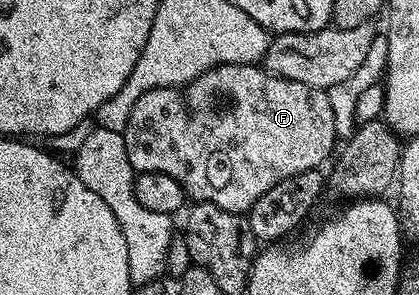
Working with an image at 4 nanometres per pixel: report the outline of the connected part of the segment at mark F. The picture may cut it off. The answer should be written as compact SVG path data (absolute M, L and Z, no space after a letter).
M222 64L179 88L154 88L141 94L129 113L123 136L136 173L169 174L192 201L240 214L251 209L265 190L273 190L277 182L326 165L337 148L328 93L305 86L305 82L273 76L259 64Z

